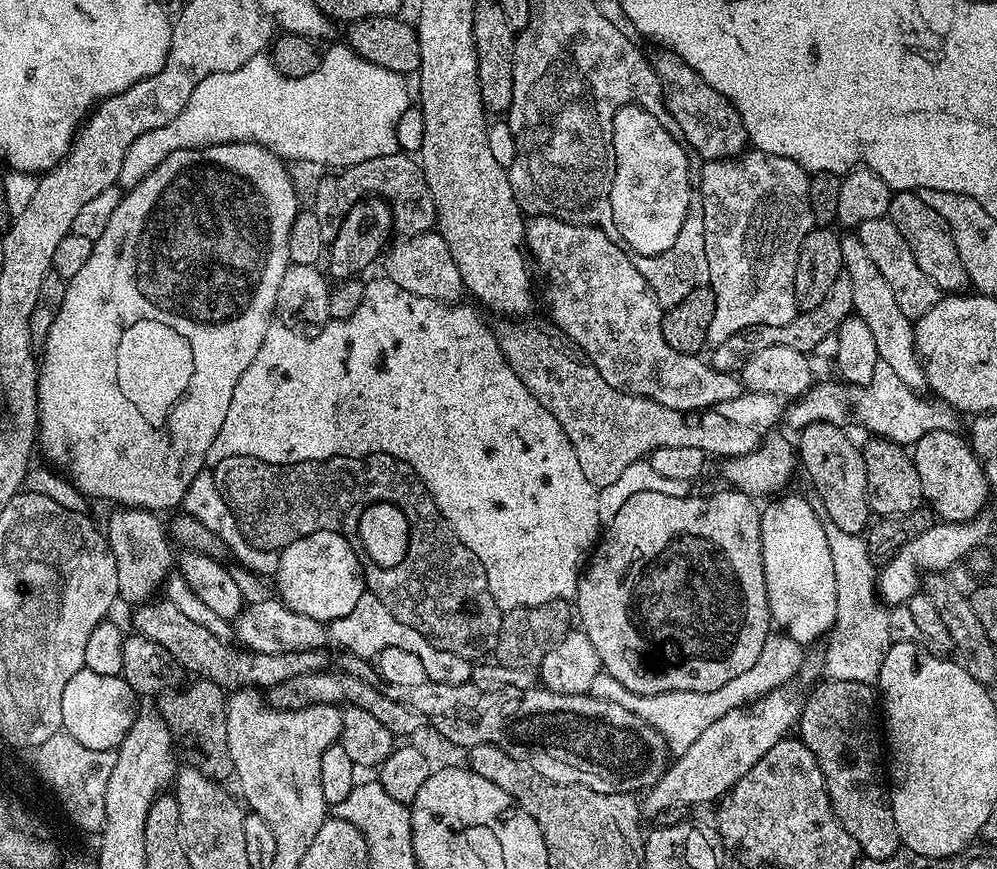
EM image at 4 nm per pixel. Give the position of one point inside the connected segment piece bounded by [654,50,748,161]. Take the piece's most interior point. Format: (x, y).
(710, 126)

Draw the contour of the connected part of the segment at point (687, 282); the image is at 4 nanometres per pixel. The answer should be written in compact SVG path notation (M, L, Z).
M692 202L685 218L681 233L664 253L657 256L633 255L634 266L648 279L648 285L660 303L661 309L667 310L678 306L686 294L705 287L710 278L710 262L706 258L706 234L704 233L704 215L699 203Z

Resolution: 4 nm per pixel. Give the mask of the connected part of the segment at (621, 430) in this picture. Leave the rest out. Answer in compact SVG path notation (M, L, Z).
M508 318L500 325L495 325L496 341L506 358L506 362L522 378L526 390L554 414L554 418L562 426L562 430L573 446L574 454L578 456L582 471L593 485L600 489L615 482L618 476L632 463L643 461L649 452L662 446L698 446L705 454L712 452L719 458L750 454L760 444L762 434L758 430L750 430L735 422L722 418L715 410L705 411L695 418L689 418L678 410L670 410L670 406L662 406L644 396L631 396L628 392L620 392L598 370L589 364L587 359L565 337L555 324L533 318Z

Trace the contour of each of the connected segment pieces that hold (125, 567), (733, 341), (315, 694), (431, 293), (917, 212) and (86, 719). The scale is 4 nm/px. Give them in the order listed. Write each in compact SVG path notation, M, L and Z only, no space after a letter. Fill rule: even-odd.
M117 507L116 512L108 516L106 535L108 545L114 554L114 562L118 566L119 599L125 600L128 606L143 604L155 597L158 586L168 579L174 566L169 533L159 515L146 508ZM169 544L169 545L168 545ZM172 547L172 548L171 548ZM172 566L172 569L170 569Z
M842 271L838 274L834 286L830 286L830 294L826 294L826 298L822 298L821 304L814 306L814 310L797 311L794 319L786 322L786 326L747 328L734 334L734 338L726 338L726 342L715 345L711 349L710 363L713 368L723 372L739 374L742 366L746 366L746 362L750 362L754 353L758 350L766 350L770 346L790 346L794 350L802 350L809 354L815 353L815 348L819 344L826 343L827 340L831 341L848 316L853 315L853 306L854 289L850 282L850 274Z
M339 670L311 672L302 674L298 678L286 678L286 682L278 682L273 688L267 689L266 699L273 708L281 711L296 711L299 708L309 708L315 704L361 708L366 710L366 714L374 714L374 718L378 718L378 722L382 722L382 726L389 728L393 737L396 738L400 738L400 736L409 738L419 727L426 724L424 716L418 714L414 709L394 702L394 698L386 698L386 694L382 694L374 686L362 682L362 678Z
M433 230L422 236L409 236L397 241L397 244L393 248L391 245L382 256L383 275L387 279L402 286L402 290L410 290L410 294L418 294L431 300L456 302L461 299L460 295L465 295L462 274L458 274L458 266L450 254L450 246L446 246L439 231Z
M915 191L895 193L888 207L887 219L893 220L898 226L902 238L906 238L906 246L910 246L910 254L914 254L914 262L922 266L926 278L937 284L941 293L960 294L969 287L966 266L958 254L958 246L954 246L954 238L947 222L942 214L938 214L938 210L926 206L920 195Z
M83 667L62 692L62 730L90 750L115 751L138 715L138 697L121 675L97 674Z

